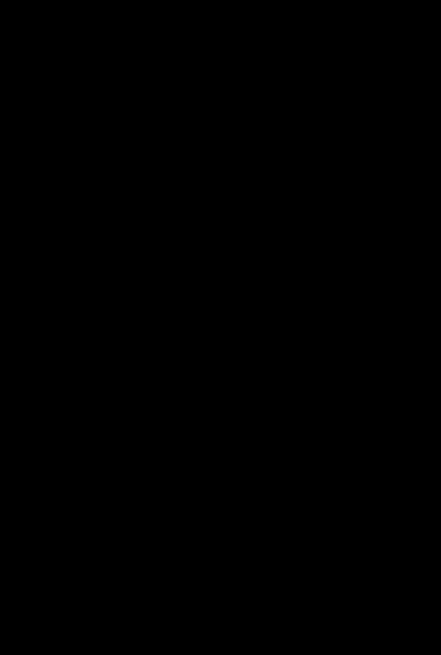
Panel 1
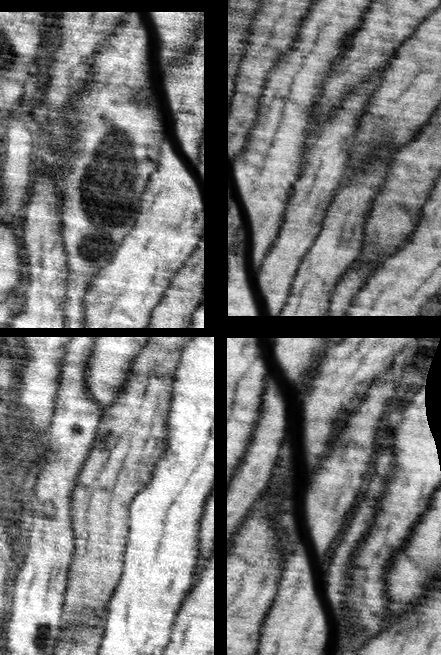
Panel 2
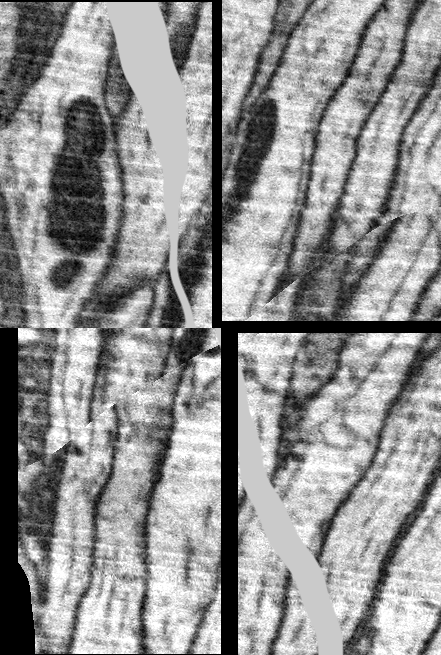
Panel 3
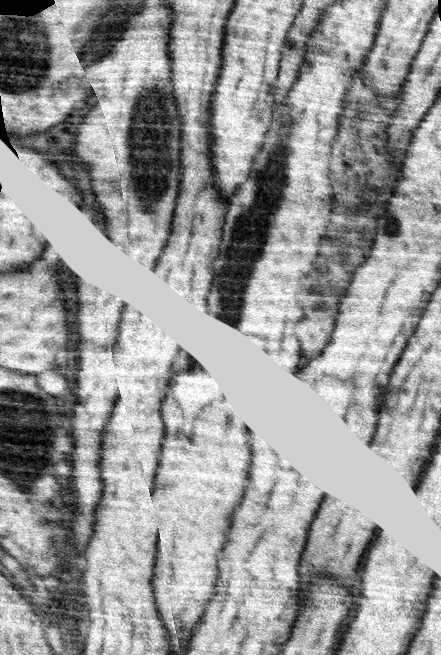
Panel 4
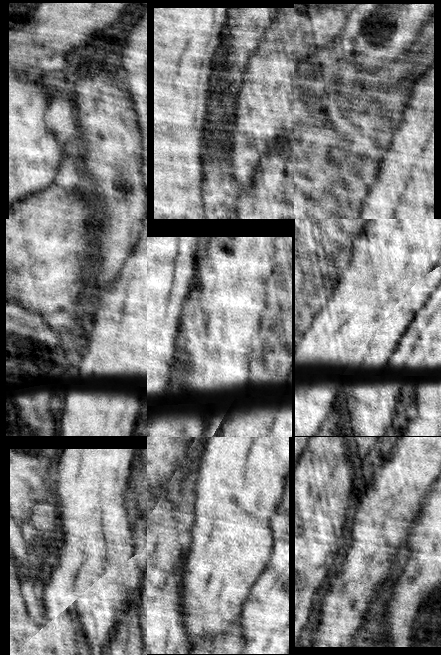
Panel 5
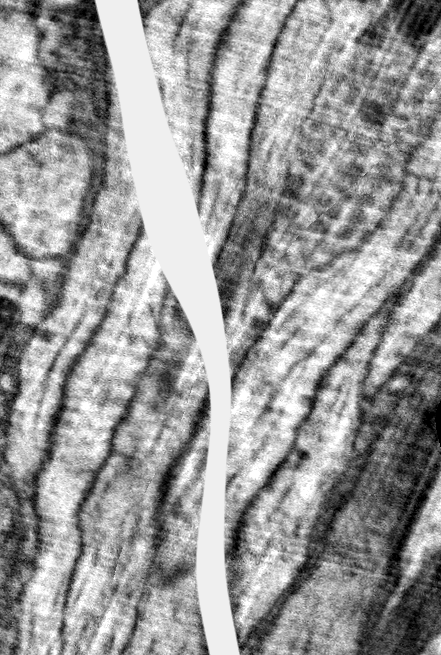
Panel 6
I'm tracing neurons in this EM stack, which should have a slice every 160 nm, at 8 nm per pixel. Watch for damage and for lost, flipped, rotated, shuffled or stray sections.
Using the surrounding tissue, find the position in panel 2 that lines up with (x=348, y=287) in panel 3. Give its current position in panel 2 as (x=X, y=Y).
(x=311, y=278)

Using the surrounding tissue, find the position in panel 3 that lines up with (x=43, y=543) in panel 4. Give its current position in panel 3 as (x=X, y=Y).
(x=44, y=484)

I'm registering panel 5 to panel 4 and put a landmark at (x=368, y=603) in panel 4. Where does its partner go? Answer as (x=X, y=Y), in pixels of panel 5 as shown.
(x=353, y=545)

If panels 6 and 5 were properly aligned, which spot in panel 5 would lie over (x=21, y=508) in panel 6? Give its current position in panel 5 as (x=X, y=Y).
(x=83, y=514)

